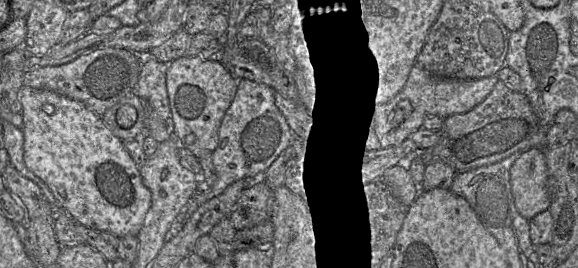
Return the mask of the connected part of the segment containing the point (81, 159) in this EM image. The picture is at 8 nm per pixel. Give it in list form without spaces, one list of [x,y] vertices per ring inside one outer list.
[[[25,85],[19,91],[19,99],[23,117],[24,163],[48,186],[61,209],[80,224],[98,232],[109,232],[119,238],[137,236],[148,217],[152,195],[123,141],[109,130],[100,116],[78,101]]]

